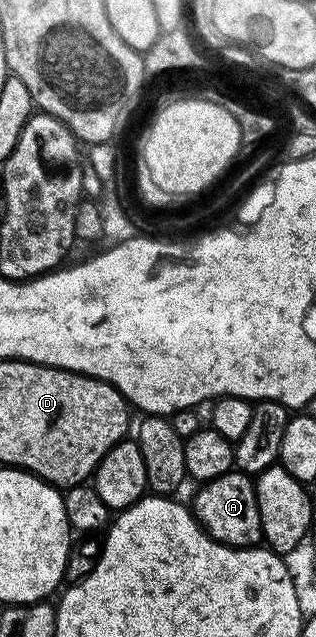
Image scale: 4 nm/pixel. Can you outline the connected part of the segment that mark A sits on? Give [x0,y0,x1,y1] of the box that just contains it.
[192,468,263,548]

